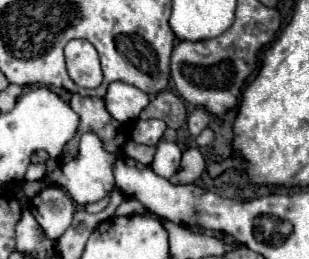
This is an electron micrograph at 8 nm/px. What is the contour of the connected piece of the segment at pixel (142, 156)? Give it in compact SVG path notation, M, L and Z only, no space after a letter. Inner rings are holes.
M128 140L124 146L122 146L122 152L138 162L144 162L144 164L150 164L152 162L152 156L156 152L154 146L144 146L144 144L134 144L132 140Z

